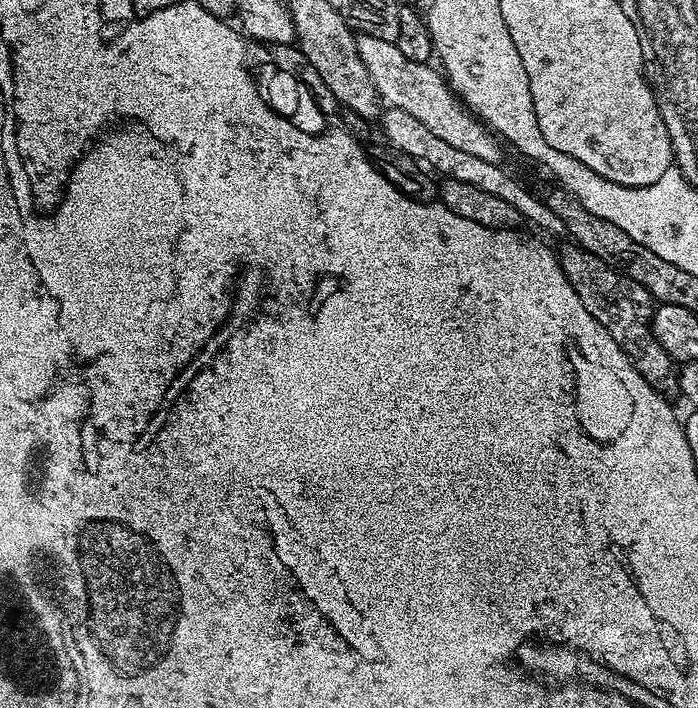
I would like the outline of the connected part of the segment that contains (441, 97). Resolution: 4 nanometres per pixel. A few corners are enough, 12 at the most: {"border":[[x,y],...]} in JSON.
{"border":[[356,39],[381,101],[499,163],[501,141],[443,73],[396,42]]}

